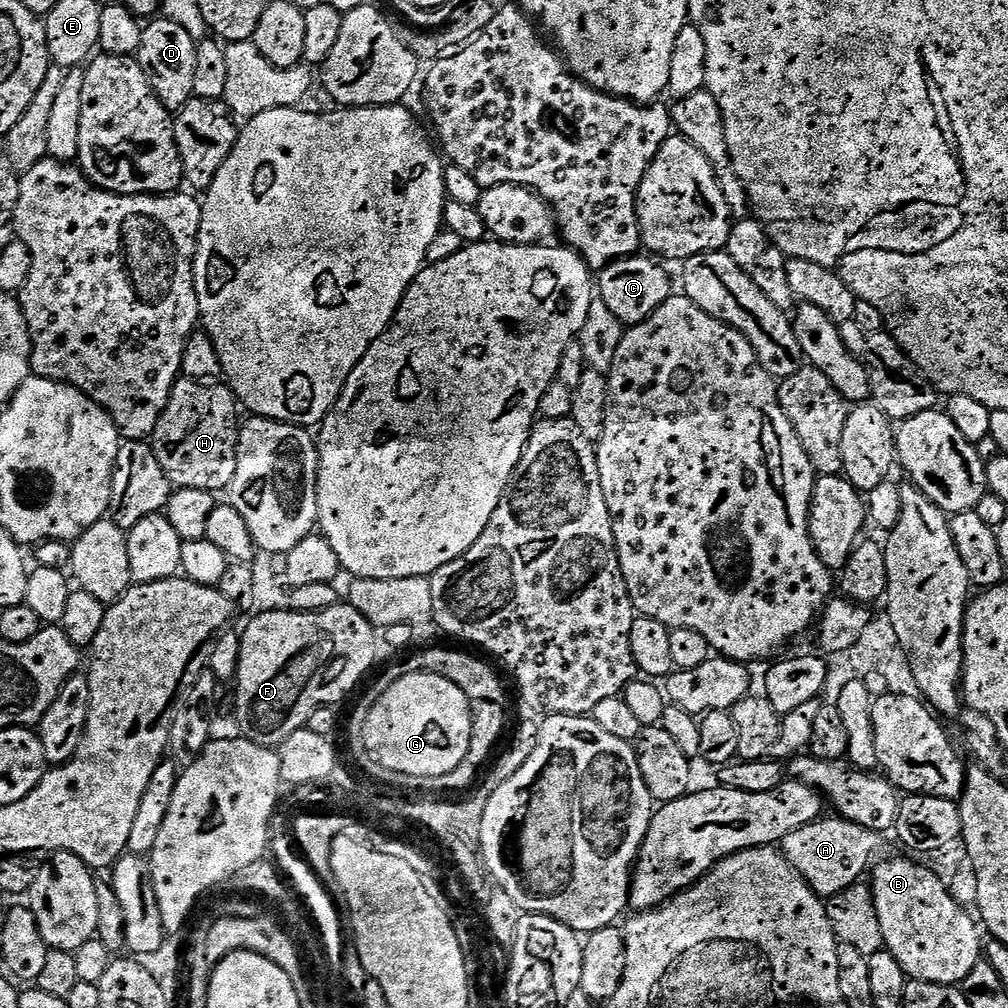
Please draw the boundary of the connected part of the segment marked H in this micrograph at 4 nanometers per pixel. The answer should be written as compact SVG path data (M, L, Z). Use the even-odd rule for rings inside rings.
M177 379L154 433L155 454L176 488L219 493L231 485L240 461L240 412L242 405L227 383Z

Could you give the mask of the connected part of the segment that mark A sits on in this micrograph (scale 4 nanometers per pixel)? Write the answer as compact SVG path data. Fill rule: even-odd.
M835 819L815 820L813 824L794 830L782 842L783 854L792 864L791 871L801 876L813 892L824 898L848 887L850 881L859 881L863 877L860 875L864 871L865 875L873 865L872 858L882 840L881 833L858 826L853 820Z

